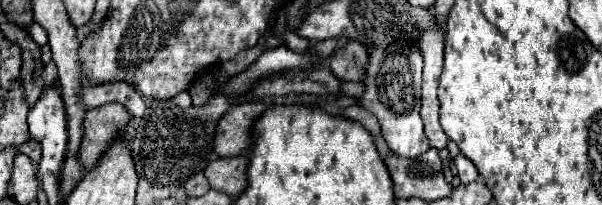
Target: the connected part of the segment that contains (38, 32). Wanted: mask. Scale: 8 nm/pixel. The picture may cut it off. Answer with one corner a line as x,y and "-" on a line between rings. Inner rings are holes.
35,22
28,27
28,33
40,46
44,46
48,42
48,35
45,29

